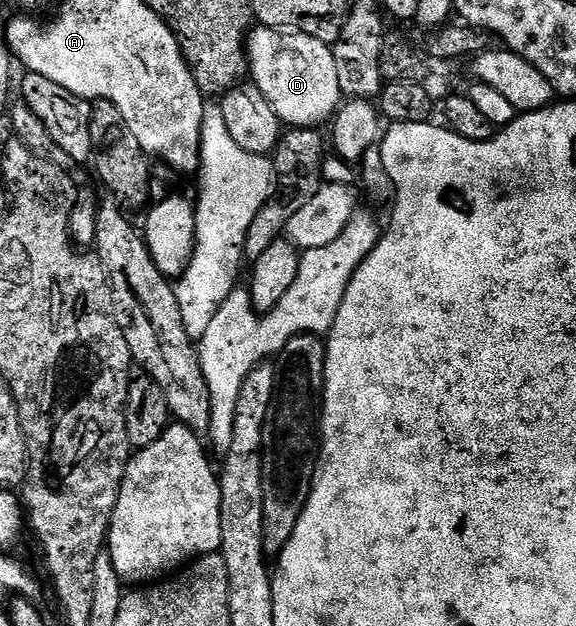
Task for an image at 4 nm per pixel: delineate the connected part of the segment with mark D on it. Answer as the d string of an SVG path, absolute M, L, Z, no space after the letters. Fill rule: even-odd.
M258 25L247 39L247 70L253 85L267 96L267 104L286 127L320 127L320 122L328 123L342 105L332 45L315 40L315 36Z

